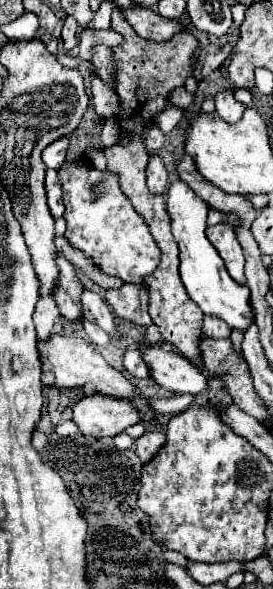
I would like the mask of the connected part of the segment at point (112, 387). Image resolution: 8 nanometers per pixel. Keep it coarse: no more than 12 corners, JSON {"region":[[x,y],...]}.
{"region":[[83,338],[37,344],[55,386],[93,384],[131,400],[151,420],[147,398]]}

